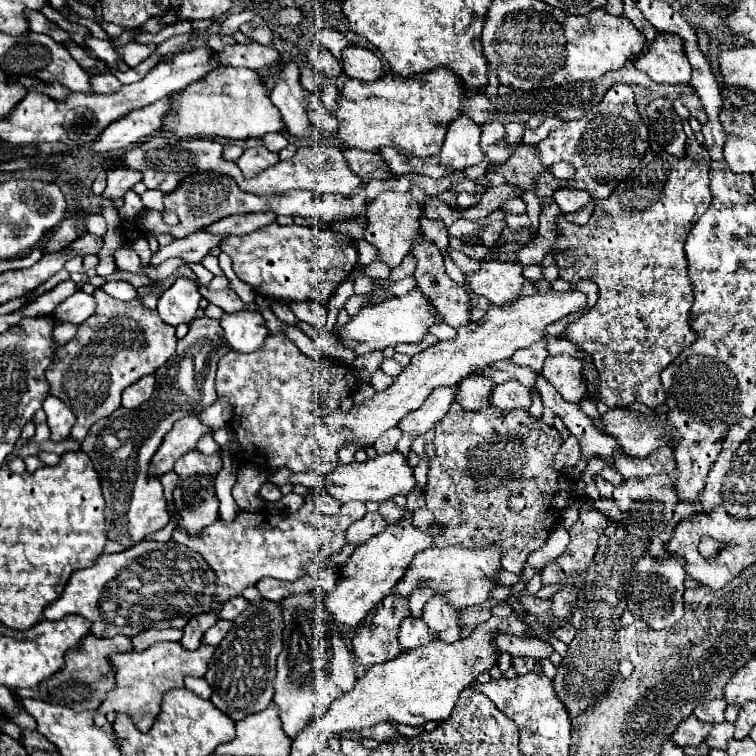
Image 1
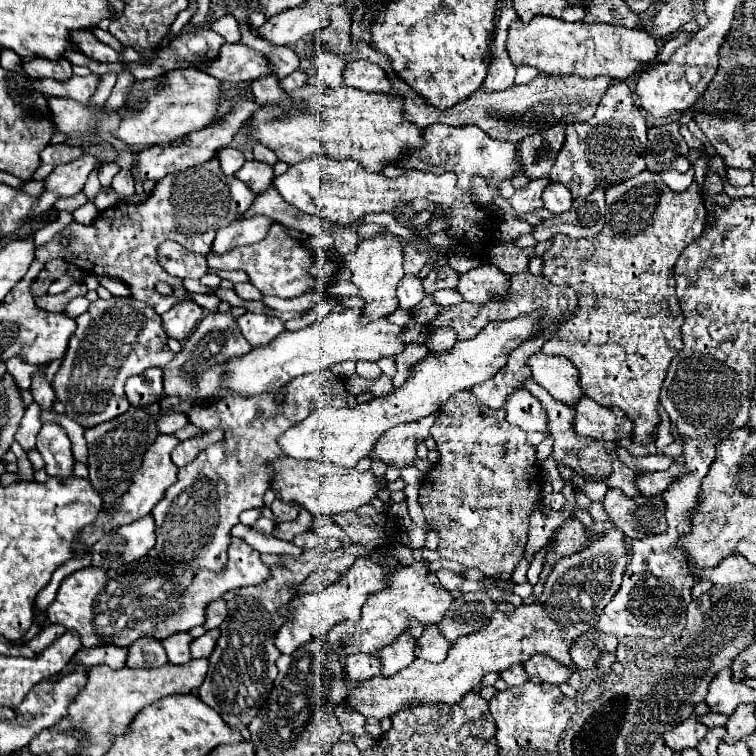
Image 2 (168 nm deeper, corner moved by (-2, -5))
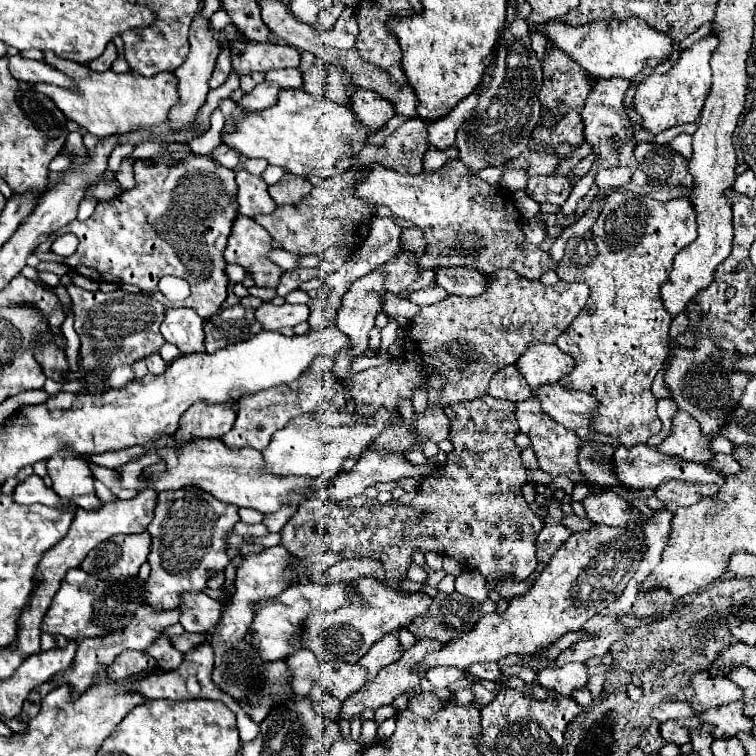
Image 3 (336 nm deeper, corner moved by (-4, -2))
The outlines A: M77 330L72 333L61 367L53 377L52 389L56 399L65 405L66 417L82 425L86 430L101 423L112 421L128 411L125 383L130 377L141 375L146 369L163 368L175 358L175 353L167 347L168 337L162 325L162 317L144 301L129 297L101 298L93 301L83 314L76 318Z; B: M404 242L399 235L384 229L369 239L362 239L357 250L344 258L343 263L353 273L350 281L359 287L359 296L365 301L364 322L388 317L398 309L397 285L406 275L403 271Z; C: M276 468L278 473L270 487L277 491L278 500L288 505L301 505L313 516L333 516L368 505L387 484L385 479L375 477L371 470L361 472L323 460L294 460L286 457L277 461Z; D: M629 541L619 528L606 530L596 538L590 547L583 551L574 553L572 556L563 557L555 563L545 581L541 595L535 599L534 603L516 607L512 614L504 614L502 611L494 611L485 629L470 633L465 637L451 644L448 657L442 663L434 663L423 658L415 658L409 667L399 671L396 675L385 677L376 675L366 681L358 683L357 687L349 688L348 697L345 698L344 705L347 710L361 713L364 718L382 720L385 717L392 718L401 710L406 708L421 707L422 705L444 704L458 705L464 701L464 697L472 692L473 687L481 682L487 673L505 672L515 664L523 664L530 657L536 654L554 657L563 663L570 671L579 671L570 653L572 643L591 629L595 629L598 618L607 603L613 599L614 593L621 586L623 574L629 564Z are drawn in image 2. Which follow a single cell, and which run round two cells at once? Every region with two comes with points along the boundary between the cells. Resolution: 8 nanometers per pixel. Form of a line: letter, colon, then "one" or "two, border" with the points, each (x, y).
A: one
B: one
C: one
D: one

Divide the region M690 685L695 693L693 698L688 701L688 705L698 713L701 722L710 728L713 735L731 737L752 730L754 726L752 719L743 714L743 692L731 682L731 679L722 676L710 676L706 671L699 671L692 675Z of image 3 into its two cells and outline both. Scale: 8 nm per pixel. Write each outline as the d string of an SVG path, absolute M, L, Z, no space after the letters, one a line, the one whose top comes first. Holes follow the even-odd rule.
M706 671L692 675L690 685L695 693L688 705L696 713L720 708L743 698L743 692L731 682L731 679L710 676Z
M738 700L698 713L704 725L708 726L713 735L720 737L736 736L743 732L750 732L754 724L752 719L743 714L744 702Z

